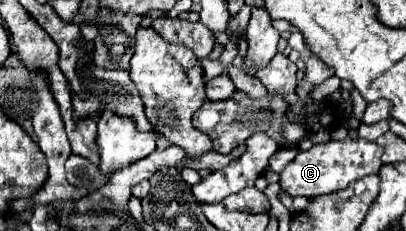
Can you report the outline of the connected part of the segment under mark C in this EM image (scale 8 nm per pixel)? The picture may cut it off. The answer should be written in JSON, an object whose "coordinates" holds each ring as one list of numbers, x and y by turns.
{"coordinates":[[345,137,343,141,327,141,321,145,313,145,307,151,299,151,299,155,283,169,279,185,285,189,291,197,303,195,303,197,317,197,325,193,333,193,339,189,345,189,349,183,379,173,381,169,381,155,383,149,377,143,371,143,367,139,351,139]]}

